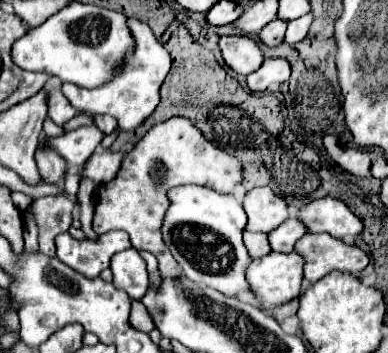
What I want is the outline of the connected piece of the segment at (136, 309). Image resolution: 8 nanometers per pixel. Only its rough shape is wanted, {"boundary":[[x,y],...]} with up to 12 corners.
{"boundary":[[132,301],[132,327],[150,333],[154,321],[140,301]]}

